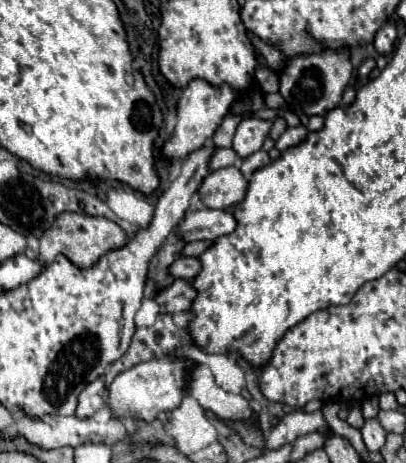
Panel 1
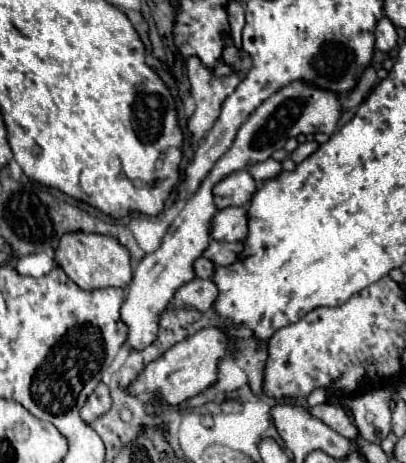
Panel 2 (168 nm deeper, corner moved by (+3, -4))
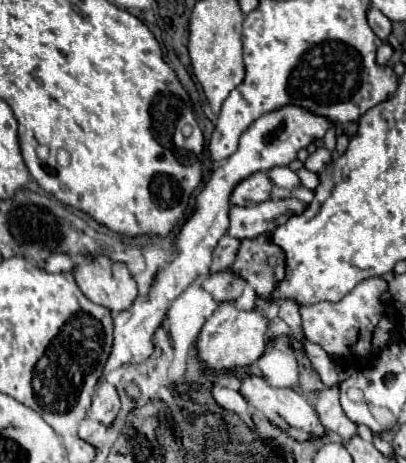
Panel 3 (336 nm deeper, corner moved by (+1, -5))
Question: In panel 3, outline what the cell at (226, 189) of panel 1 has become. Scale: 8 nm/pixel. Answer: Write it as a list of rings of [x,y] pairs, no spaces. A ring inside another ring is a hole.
[[[256,172],[236,186],[230,200],[232,204],[238,204],[238,206],[256,206],[258,202],[264,202],[270,198],[272,186],[274,184],[270,182],[266,172]]]

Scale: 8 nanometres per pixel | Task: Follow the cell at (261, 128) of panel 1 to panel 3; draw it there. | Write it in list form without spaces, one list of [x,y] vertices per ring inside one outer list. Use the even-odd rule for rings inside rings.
[[[284,106],[284,108],[278,108],[278,110],[274,110],[274,112],[268,112],[268,114],[260,116],[260,118],[240,136],[240,146],[238,146],[238,150],[236,150],[220,168],[214,170],[214,174],[212,174],[210,180],[206,182],[204,190],[198,194],[198,198],[196,198],[196,210],[194,210],[194,214],[188,218],[188,222],[182,226],[180,234],[178,234],[178,238],[176,238],[176,248],[178,248],[178,252],[176,252],[174,260],[172,260],[166,268],[160,270],[158,282],[150,288],[148,296],[136,298],[136,302],[134,302],[128,310],[124,310],[124,312],[120,312],[120,314],[114,316],[114,344],[112,344],[112,352],[110,352],[110,356],[108,356],[108,360],[106,360],[102,378],[104,378],[110,370],[114,370],[114,368],[118,368],[118,366],[122,366],[122,364],[126,364],[126,362],[130,362],[130,364],[140,364],[140,362],[144,362],[144,360],[152,354],[152,336],[154,336],[156,328],[162,324],[162,320],[166,318],[166,310],[168,310],[170,302],[174,302],[174,300],[180,296],[180,292],[184,292],[196,276],[206,276],[206,274],[210,272],[212,250],[214,250],[214,246],[216,246],[218,240],[226,234],[226,230],[228,230],[228,226],[230,226],[228,210],[230,210],[230,194],[232,194],[232,190],[234,190],[244,178],[252,176],[254,172],[260,172],[260,170],[268,172],[268,170],[272,170],[272,168],[276,168],[276,166],[288,166],[292,160],[296,160],[298,150],[308,148],[314,140],[324,138],[326,130],[328,130],[330,126],[332,126],[332,124],[330,124],[326,118],[316,116],[316,114],[312,114],[312,112],[304,110],[304,108],[298,108],[298,106]]]

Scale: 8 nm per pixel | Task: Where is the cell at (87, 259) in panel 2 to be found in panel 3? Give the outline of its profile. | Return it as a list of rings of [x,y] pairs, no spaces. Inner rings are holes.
[[[90,256],[90,262],[76,266],[74,278],[86,298],[108,308],[112,314],[128,310],[138,296],[128,268],[104,256]]]

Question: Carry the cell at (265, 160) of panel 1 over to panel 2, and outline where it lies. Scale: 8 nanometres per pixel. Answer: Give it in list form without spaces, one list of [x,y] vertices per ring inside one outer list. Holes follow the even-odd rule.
[[[266,159],[266,161],[254,163],[254,165],[248,169],[248,173],[256,179],[256,183],[268,181],[268,179],[276,177],[280,171],[282,171],[282,165],[280,165],[278,161],[274,161],[274,159]]]

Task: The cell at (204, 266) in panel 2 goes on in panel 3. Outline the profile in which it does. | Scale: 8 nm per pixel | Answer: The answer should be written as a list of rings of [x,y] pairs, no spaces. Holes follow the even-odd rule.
[[[228,234],[222,236],[220,242],[218,242],[218,248],[214,248],[214,260],[212,260],[210,270],[212,272],[222,272],[222,270],[230,268],[234,264],[236,254],[238,254],[238,246],[240,246],[238,238],[232,238]]]

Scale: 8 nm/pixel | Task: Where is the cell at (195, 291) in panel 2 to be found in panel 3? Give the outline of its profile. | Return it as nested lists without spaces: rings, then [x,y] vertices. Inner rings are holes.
[[[224,270],[224,272],[216,272],[212,274],[206,282],[204,282],[204,288],[212,294],[212,298],[216,302],[232,302],[236,300],[242,290],[246,288],[246,280],[238,278],[232,270]]]

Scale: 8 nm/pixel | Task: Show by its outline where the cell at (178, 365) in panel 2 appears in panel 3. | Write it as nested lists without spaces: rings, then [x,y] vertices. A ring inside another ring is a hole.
[[[222,302],[206,320],[198,338],[198,356],[212,370],[234,370],[254,364],[266,352],[266,332],[270,320],[258,310],[238,310],[230,302]]]

